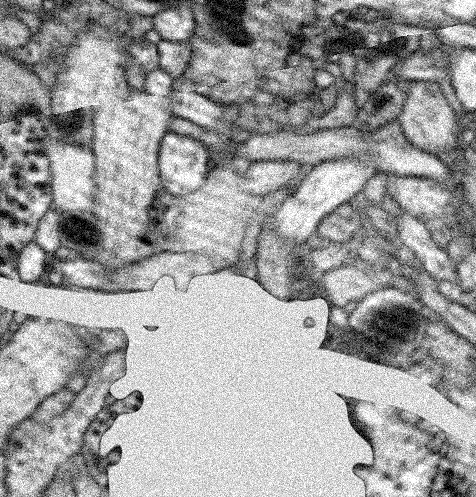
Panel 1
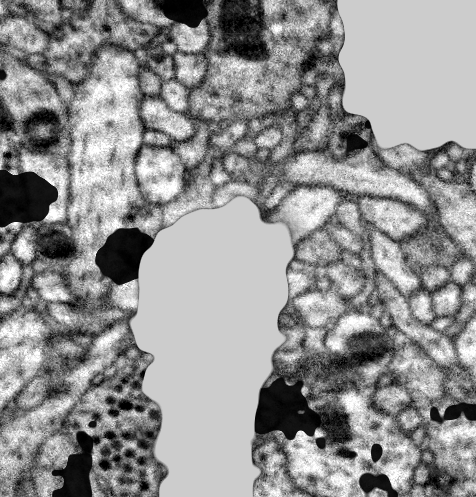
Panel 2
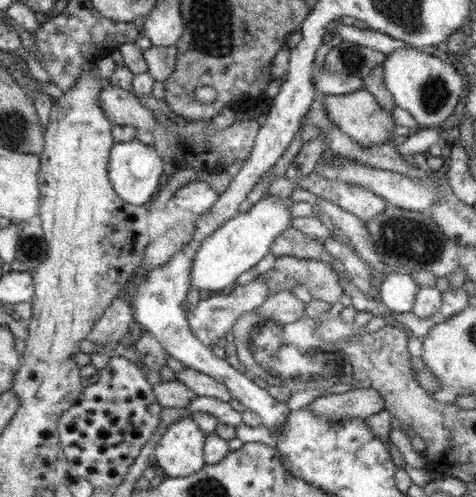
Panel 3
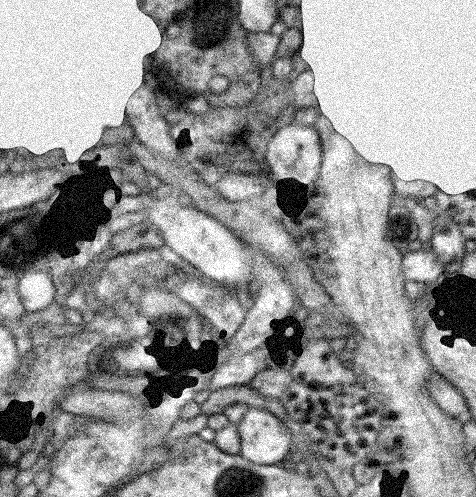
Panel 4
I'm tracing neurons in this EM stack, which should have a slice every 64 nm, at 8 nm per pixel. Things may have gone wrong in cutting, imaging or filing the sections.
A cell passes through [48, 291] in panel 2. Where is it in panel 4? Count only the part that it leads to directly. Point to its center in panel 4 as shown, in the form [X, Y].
[424, 265]

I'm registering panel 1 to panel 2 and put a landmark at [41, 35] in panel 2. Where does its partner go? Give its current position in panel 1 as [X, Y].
[24, 27]

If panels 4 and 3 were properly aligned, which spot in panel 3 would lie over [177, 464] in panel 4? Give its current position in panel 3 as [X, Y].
[265, 472]

